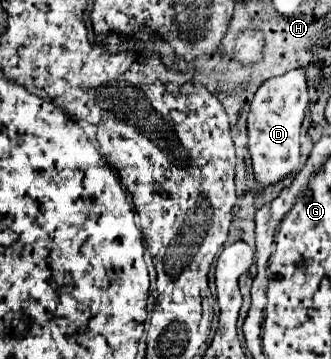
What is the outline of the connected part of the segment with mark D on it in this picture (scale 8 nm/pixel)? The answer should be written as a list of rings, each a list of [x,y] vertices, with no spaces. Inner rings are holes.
[[[295,69],[281,77],[269,79],[255,93],[247,119],[247,129],[249,129],[249,153],[253,163],[253,175],[259,185],[263,187],[275,185],[301,167],[299,129],[307,103],[309,95],[303,69]]]

